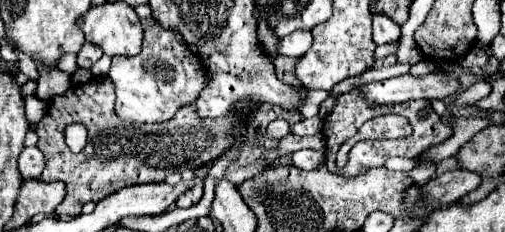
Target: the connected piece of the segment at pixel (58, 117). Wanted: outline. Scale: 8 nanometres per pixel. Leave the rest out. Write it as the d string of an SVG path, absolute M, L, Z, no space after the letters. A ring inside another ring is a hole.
M91 78L89 82L71 86L65 94L55 96L45 118L37 124L37 148L47 160L41 178L45 182L63 180L67 184L67 196L57 206L57 214L79 216L83 204L99 202L123 186L163 182L173 172L195 170L213 162L227 148L227 142L231 142L231 128L235 122L231 120L231 114L203 120L195 114L195 104L187 104L179 108L173 120L133 126L131 122L117 118L113 104L115 88L111 78ZM73 122L81 122L89 130L87 146L79 154L73 154L65 144L65 126Z

